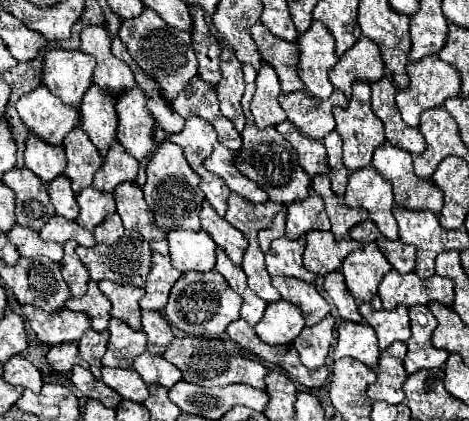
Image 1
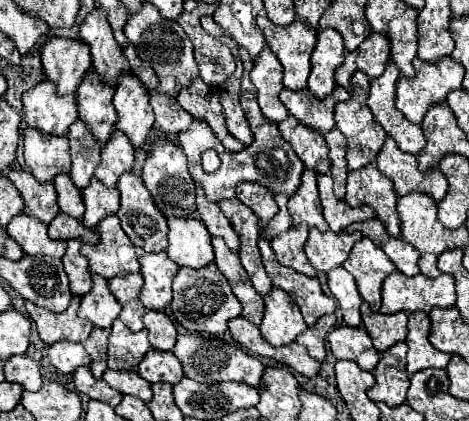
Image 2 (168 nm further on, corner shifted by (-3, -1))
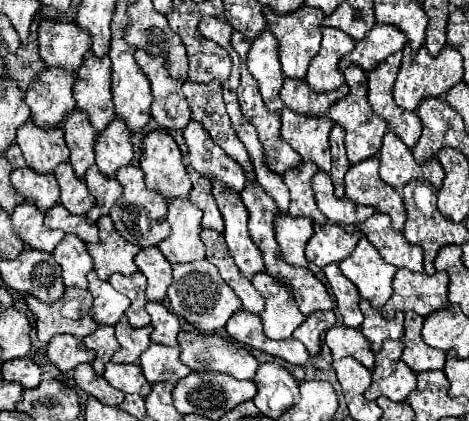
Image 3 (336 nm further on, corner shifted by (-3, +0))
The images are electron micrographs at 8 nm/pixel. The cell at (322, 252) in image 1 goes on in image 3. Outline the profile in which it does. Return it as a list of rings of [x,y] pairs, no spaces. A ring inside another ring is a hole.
[[[332,222],[324,226],[314,224],[314,236],[308,240],[306,258],[320,268],[332,262],[342,262],[344,258],[352,254],[360,236],[362,236],[360,232],[348,234],[342,226],[332,224]]]

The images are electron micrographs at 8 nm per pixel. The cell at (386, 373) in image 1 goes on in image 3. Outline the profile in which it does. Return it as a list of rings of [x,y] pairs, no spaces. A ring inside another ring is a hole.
[[[386,340],[376,354],[376,366],[372,372],[372,386],[364,392],[364,398],[376,400],[386,396],[390,400],[406,400],[416,388],[416,374],[400,360],[404,350],[402,340]]]

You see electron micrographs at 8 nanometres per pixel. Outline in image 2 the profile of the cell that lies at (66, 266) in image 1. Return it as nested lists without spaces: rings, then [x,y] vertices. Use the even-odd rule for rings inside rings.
[[[70,239],[68,249],[62,257],[64,271],[68,273],[68,279],[70,279],[70,291],[72,291],[72,295],[78,295],[78,297],[86,295],[92,289],[88,261],[80,255],[80,247],[82,247],[82,241]]]

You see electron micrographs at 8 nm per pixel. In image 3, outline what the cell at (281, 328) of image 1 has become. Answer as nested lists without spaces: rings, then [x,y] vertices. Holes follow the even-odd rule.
[[[266,272],[256,274],[252,278],[252,284],[266,300],[266,308],[260,312],[264,334],[272,340],[290,338],[292,332],[304,322],[304,314],[298,310],[292,294],[286,290],[286,286],[276,282],[276,278],[270,278]]]

